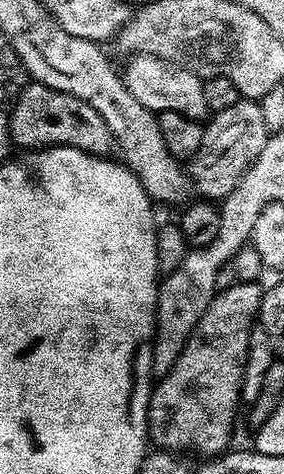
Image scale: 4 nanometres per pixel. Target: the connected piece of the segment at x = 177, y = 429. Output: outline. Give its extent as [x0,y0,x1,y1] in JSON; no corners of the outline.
[147,281,264,457]

